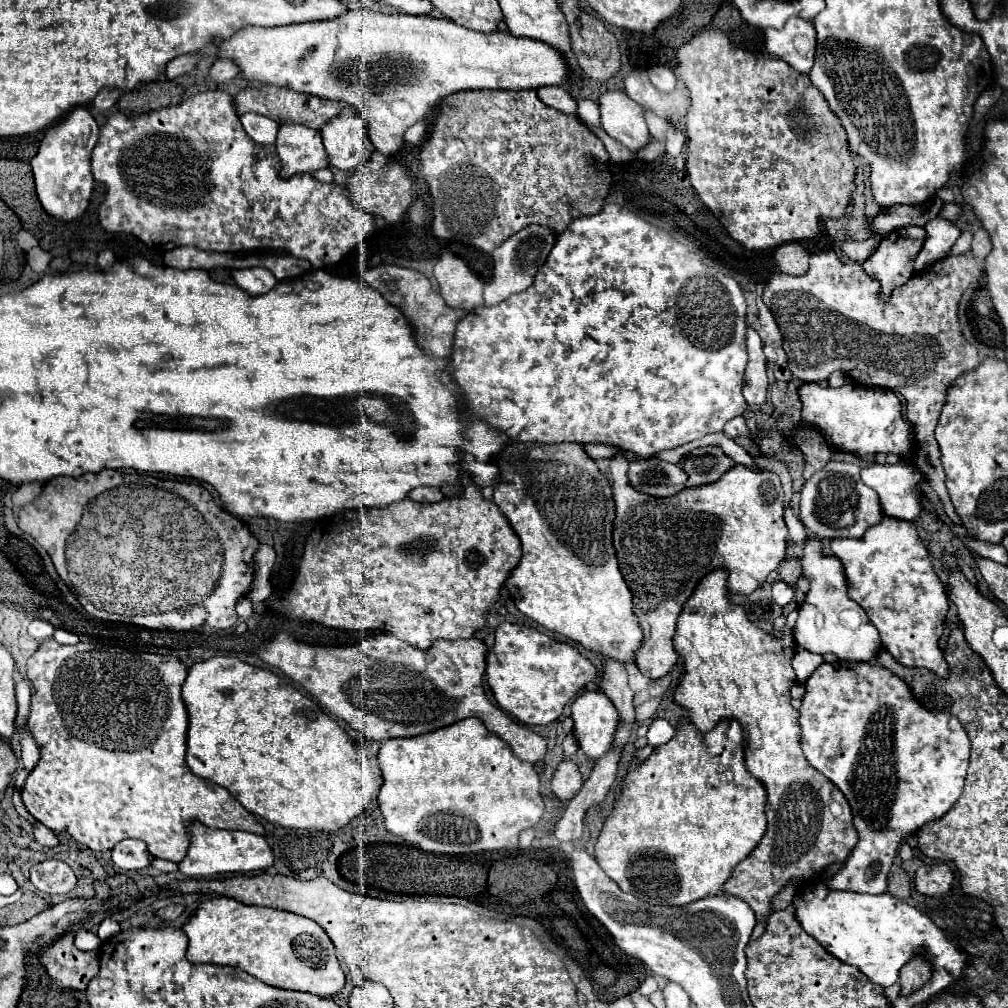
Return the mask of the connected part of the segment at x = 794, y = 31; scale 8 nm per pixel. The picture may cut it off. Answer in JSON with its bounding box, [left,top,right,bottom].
[767,18,815,74]

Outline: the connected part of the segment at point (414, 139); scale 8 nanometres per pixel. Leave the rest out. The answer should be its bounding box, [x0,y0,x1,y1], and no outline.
[403,120,427,144]

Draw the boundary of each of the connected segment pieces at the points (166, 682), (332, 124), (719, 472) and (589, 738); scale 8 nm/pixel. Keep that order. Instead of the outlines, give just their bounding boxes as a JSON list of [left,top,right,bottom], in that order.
[[21,638,263,862],[321,112,375,170],[681,446,735,488],[571,692,619,760]]

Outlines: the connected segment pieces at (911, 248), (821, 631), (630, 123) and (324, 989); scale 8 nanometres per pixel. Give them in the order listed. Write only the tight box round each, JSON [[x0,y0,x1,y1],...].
[[863,226,923,300],[793,538,881,662],[599,92,651,152],[181,896,345,998]]

